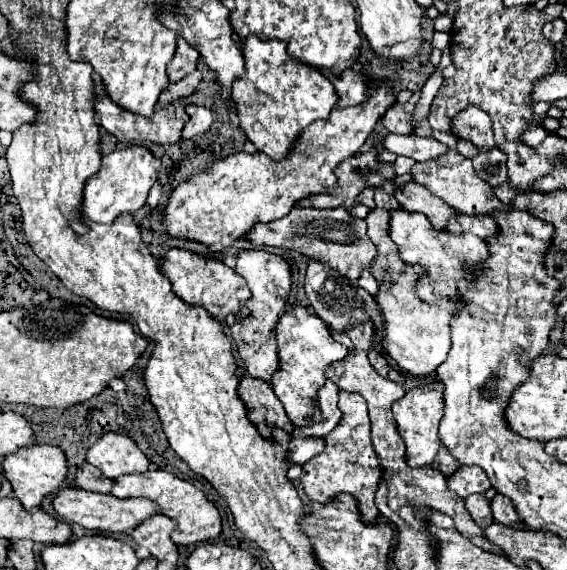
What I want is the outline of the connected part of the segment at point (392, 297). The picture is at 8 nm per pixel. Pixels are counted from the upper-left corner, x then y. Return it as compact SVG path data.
M406 266L404 274L394 282L384 282L376 294L376 302L386 320L386 334L382 338L384 350L396 360L396 364L412 376L432 376L436 368L448 358L450 352L450 322L458 310L458 304L428 304L416 300L416 284L420 274Z

